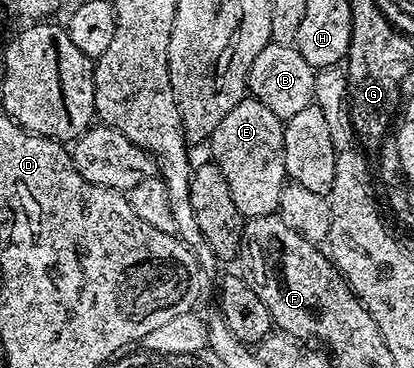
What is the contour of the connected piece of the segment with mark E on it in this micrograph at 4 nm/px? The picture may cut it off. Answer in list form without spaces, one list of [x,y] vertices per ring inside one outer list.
[[[252,95],[231,107],[231,111],[223,115],[223,123],[215,127],[211,138],[211,160],[219,167],[219,171],[223,171],[227,187],[231,187],[235,207],[239,207],[241,216],[246,219],[271,215],[281,208],[281,193],[287,184],[284,134],[282,118],[277,117],[271,107],[256,101]]]

